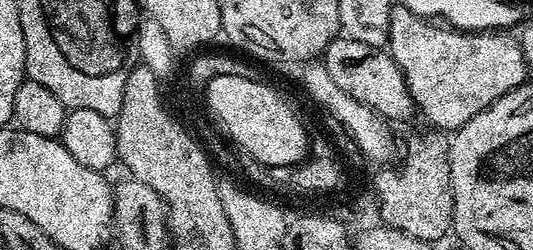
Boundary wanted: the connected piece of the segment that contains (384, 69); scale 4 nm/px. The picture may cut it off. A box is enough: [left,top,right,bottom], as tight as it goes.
[323,35,415,122]

